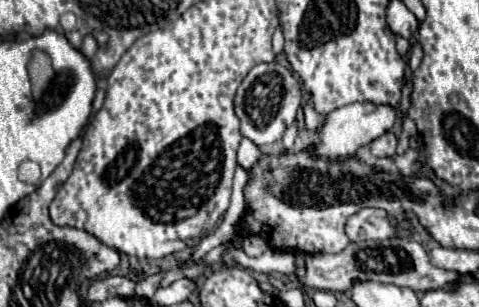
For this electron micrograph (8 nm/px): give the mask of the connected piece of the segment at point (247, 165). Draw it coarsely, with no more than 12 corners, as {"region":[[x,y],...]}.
{"region":[[241,140],[237,162],[251,170],[261,158],[259,146]]}

